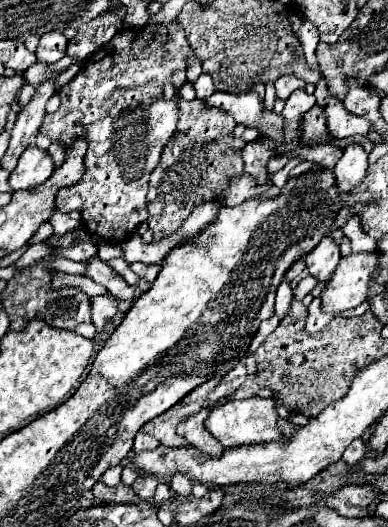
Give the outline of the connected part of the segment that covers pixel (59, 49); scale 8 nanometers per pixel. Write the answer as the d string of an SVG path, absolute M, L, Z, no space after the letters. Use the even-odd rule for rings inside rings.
M54 30L52 34L42 34L36 48L36 60L44 64L58 62L66 54L66 44L68 40L58 30Z

